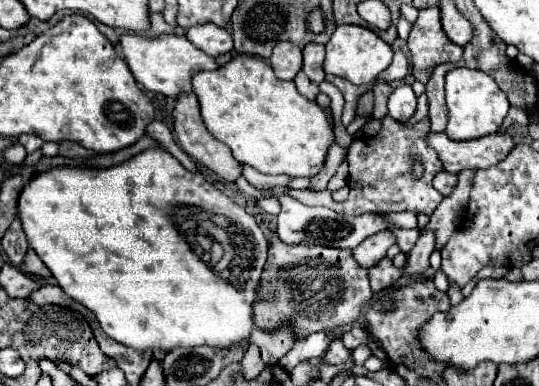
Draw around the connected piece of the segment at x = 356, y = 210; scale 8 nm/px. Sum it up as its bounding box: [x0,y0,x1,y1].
[237,116,443,216]

